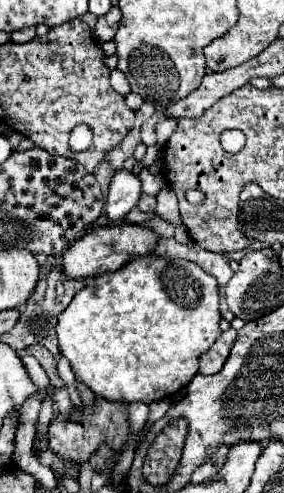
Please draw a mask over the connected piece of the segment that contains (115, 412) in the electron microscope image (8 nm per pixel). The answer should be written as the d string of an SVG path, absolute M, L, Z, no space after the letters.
M96 398L92 406L80 406L70 410L70 414L56 414L48 426L48 444L50 452L56 454L64 462L88 462L90 456L100 448L100 444L108 444L116 454L120 454L122 446L130 436L130 418L128 410L120 402L108 402L104 398Z

